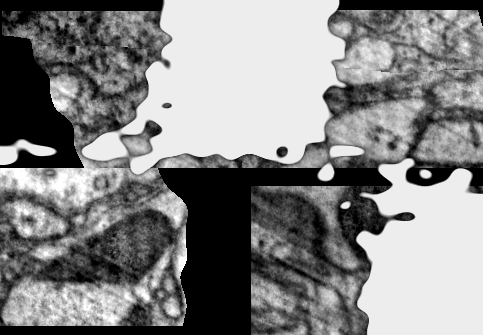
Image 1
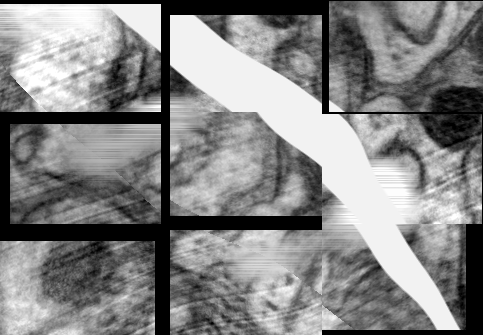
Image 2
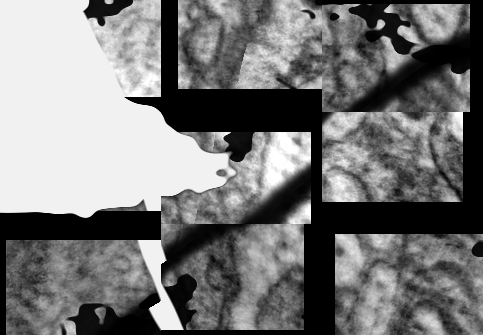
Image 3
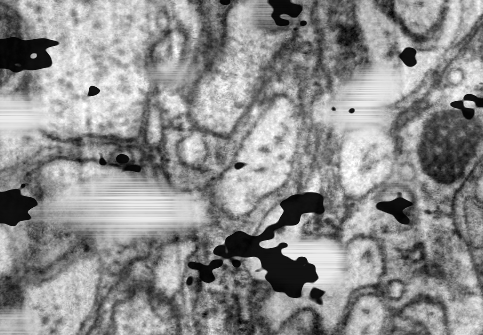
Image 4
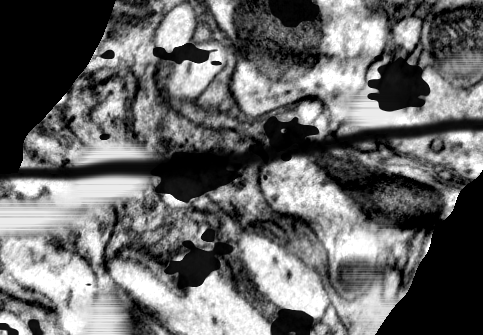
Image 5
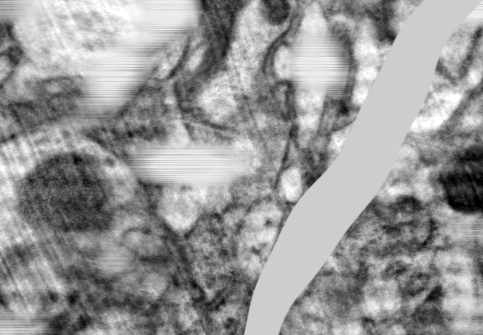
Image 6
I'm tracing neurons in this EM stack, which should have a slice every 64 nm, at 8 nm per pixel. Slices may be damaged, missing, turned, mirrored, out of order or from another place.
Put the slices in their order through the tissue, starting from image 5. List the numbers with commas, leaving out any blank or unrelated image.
5, 1, 6, 2, 4, 3

